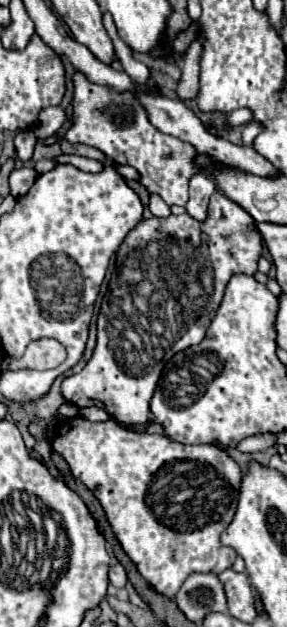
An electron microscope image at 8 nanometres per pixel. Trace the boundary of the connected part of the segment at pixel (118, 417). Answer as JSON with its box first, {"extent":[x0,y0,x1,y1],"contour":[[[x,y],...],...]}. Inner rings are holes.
{"extent":[62,191,262,427],"contour":[[[220,191],[212,193],[208,219],[204,223],[192,219],[188,213],[170,215],[166,219],[150,217],[140,221],[126,235],[118,249],[116,275],[110,281],[112,291],[110,297],[102,301],[98,315],[98,345],[94,349],[94,355],[80,373],[70,375],[62,381],[64,399],[76,407],[102,407],[110,415],[110,419],[122,427],[148,423],[150,399],[166,361],[172,359],[174,353],[190,345],[198,345],[204,339],[204,333],[220,307],[230,277],[238,273],[254,275],[258,257],[262,255],[262,245],[262,235],[258,233],[252,215]],[[202,233],[208,235],[208,241],[200,239]],[[140,307],[148,307],[148,313],[140,311]]]}

